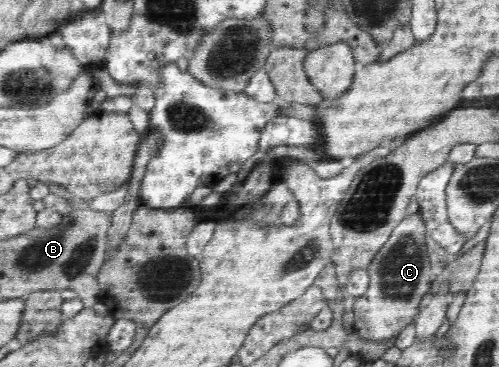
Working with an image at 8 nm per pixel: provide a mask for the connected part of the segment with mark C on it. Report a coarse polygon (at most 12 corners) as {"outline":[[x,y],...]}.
{"outline":[[407,215],[368,269],[353,331],[396,339],[436,277],[424,218]]}

